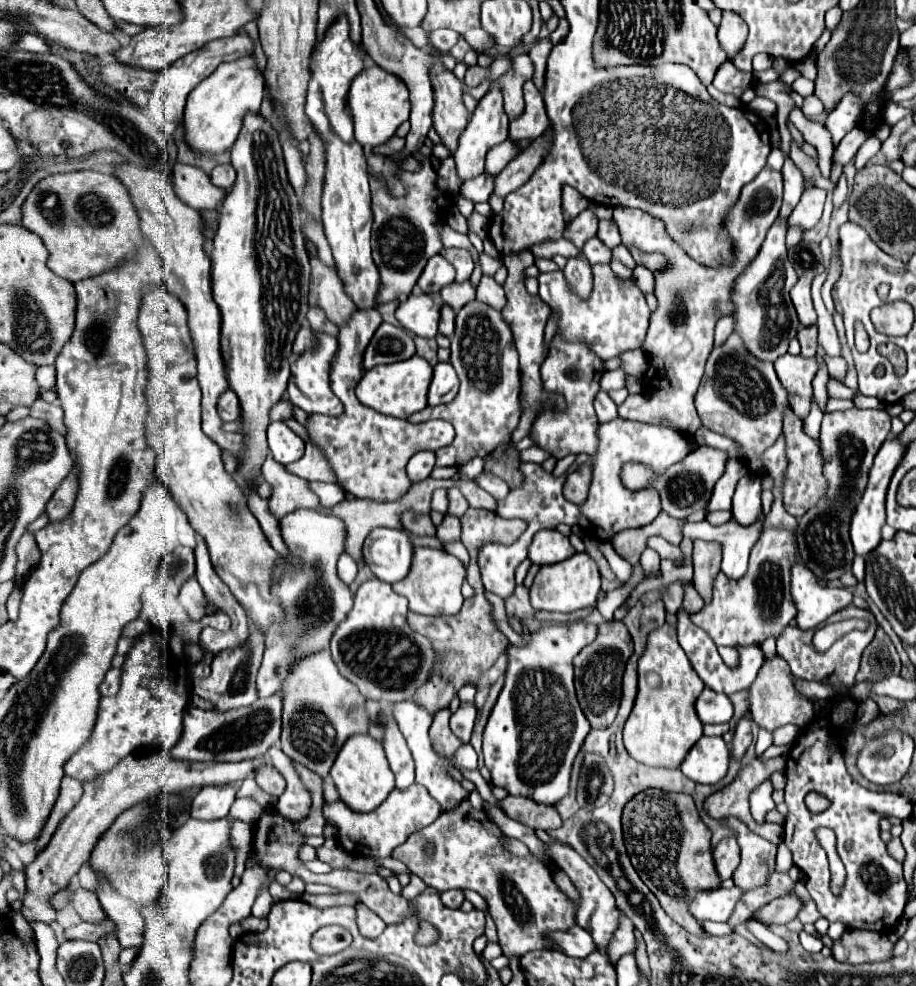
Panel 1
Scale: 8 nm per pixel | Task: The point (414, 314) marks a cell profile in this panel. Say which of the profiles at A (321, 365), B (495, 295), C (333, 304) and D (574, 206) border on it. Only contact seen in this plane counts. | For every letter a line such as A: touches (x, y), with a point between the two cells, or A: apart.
A: apart
B: apart
C: apart
D: apart

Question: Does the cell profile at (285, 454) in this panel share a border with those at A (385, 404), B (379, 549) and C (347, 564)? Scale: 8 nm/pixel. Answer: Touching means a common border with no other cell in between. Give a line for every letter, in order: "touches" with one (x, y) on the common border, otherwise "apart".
A: apart
B: apart
C: apart

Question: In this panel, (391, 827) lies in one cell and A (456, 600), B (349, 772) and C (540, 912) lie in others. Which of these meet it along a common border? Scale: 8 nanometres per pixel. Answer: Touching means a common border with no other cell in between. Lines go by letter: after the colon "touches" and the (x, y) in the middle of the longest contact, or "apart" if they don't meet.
A: apart
B: touches (371, 810)
C: touches (415, 832)

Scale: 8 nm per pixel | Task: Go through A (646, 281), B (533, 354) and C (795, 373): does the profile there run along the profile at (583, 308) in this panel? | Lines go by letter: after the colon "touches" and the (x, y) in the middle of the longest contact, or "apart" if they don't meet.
A: touches (638, 286)
B: touches (545, 302)
C: apart

